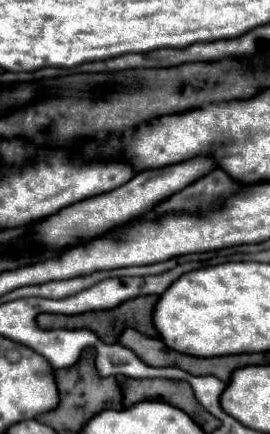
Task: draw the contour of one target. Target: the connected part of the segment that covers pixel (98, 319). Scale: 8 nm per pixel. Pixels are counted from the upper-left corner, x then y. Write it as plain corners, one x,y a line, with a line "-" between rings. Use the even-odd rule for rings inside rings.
147,295
147,297
137,297
131,301
125,301
111,311
97,311
97,313
83,313
83,315
47,315
47,313
43,313
37,317
37,323
41,329
93,329
99,335
99,339
103,339
105,343
117,343
119,333
123,333
123,329
127,329
127,327
133,327
147,337
159,337
159,333
153,325
153,309
155,309
157,301
159,301
157,295

